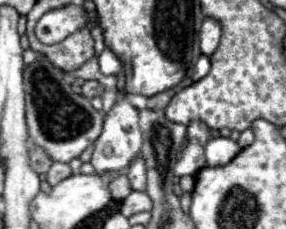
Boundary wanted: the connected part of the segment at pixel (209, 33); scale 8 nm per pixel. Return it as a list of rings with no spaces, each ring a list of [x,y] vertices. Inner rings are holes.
[[[205,18],[201,28],[201,52],[205,56],[211,56],[219,46],[219,38],[221,38],[221,28],[217,26],[217,22],[211,18]]]

